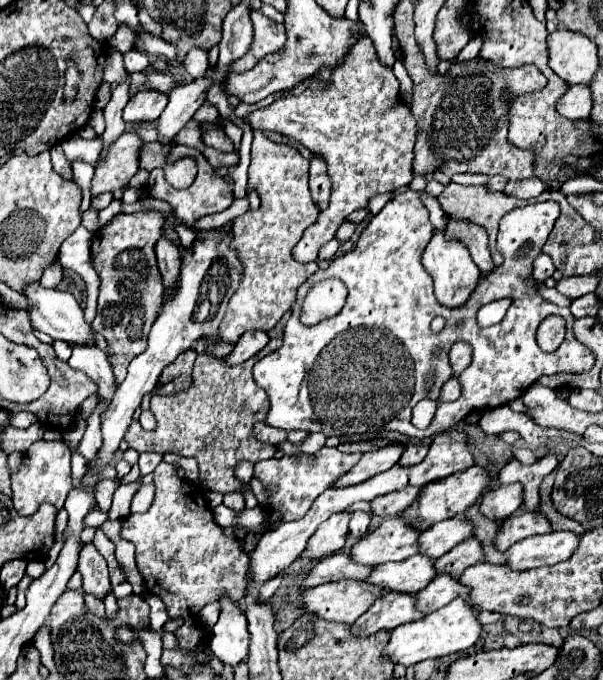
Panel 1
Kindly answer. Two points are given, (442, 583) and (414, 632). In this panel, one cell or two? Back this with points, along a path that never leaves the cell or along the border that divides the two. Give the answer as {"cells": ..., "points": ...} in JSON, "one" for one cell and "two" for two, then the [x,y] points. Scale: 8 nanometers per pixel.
{"cells":"two","points":[[425,615],[443,608],[456,598],[467,599]]}

